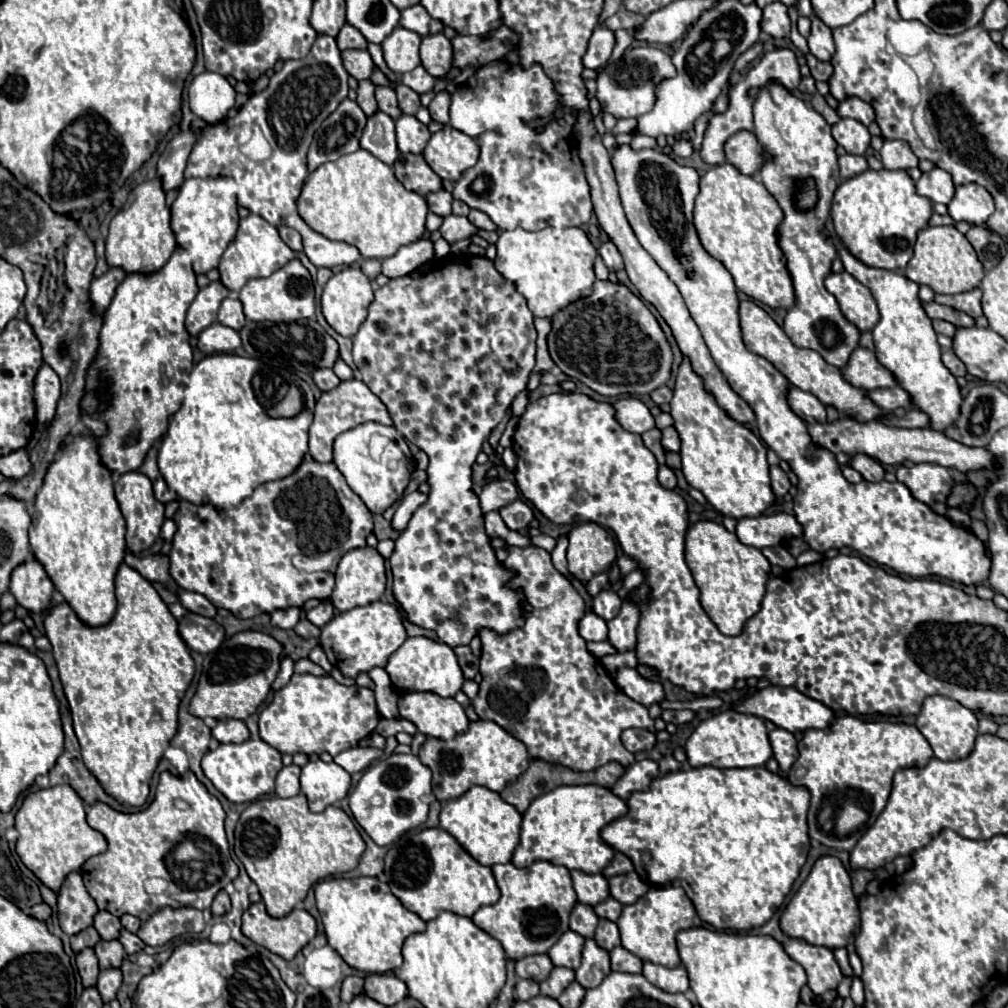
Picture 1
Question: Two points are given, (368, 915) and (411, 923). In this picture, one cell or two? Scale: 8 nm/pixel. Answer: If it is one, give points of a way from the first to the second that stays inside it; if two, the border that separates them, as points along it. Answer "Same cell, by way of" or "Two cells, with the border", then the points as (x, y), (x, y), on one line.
Same cell, by way of (376, 921), (383, 909)

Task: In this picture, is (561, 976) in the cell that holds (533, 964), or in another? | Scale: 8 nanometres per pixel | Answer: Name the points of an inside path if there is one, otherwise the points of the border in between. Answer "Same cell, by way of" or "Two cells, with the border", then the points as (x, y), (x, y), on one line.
Two cells, with the border (539, 984), (542, 981), (544, 981), (544, 979), (546, 979), (546, 977), (548, 977), (548, 975), (552, 972), (553, 966)

